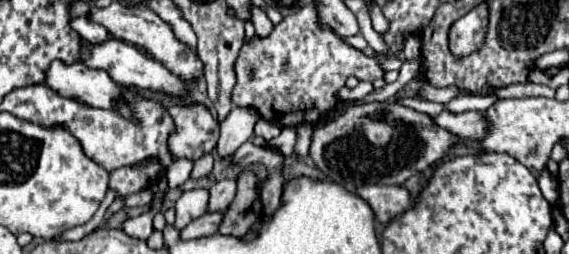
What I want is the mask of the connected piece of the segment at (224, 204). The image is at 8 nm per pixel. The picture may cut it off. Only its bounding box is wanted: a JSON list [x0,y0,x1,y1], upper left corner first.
[210,180,236,212]

